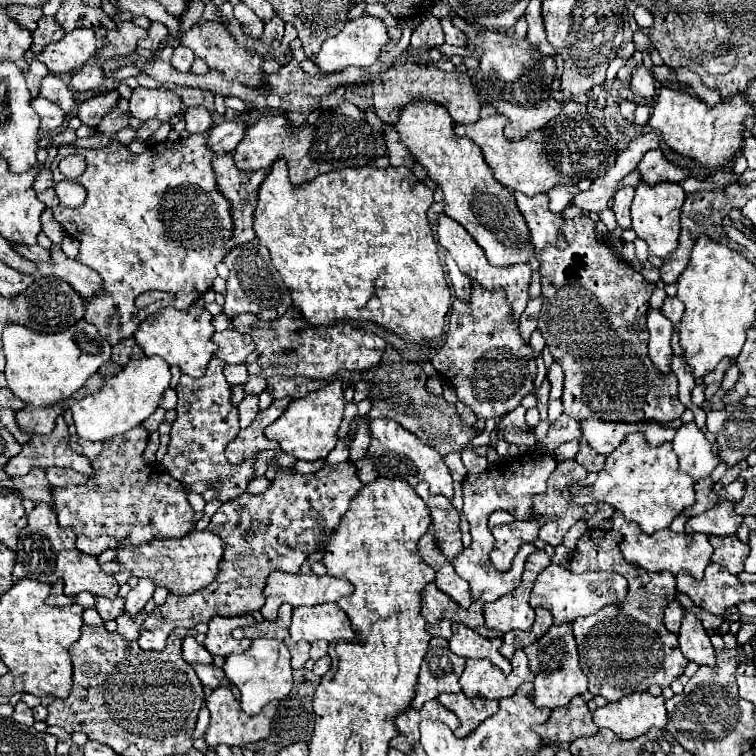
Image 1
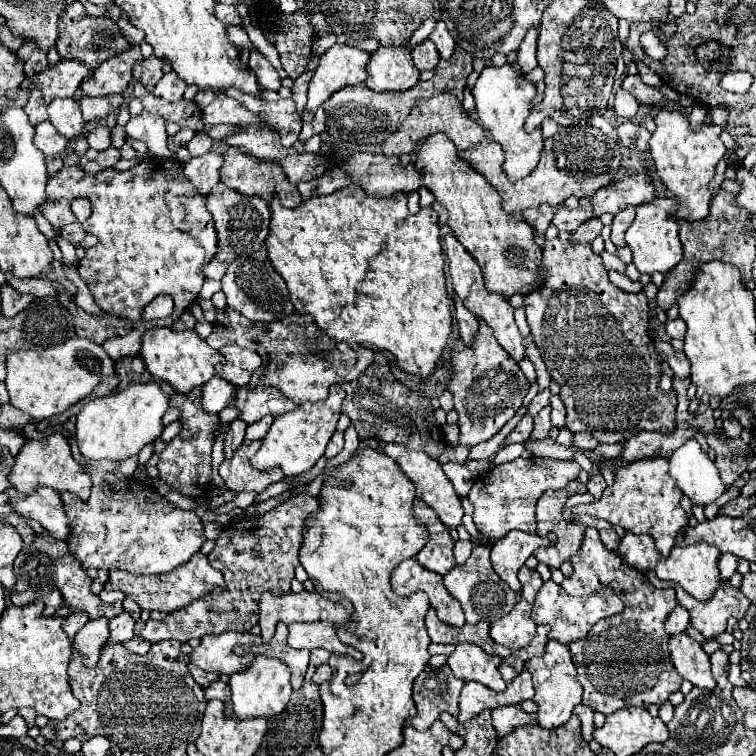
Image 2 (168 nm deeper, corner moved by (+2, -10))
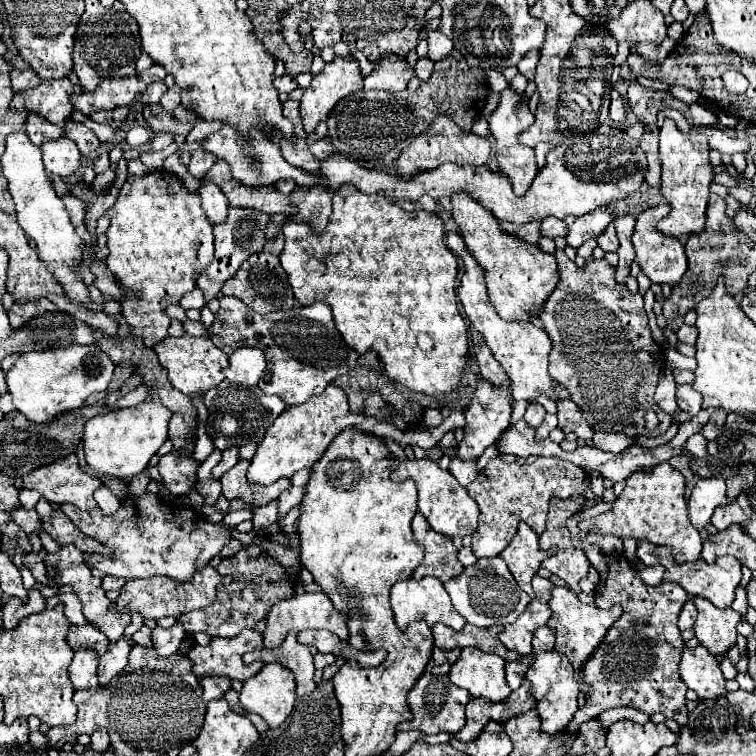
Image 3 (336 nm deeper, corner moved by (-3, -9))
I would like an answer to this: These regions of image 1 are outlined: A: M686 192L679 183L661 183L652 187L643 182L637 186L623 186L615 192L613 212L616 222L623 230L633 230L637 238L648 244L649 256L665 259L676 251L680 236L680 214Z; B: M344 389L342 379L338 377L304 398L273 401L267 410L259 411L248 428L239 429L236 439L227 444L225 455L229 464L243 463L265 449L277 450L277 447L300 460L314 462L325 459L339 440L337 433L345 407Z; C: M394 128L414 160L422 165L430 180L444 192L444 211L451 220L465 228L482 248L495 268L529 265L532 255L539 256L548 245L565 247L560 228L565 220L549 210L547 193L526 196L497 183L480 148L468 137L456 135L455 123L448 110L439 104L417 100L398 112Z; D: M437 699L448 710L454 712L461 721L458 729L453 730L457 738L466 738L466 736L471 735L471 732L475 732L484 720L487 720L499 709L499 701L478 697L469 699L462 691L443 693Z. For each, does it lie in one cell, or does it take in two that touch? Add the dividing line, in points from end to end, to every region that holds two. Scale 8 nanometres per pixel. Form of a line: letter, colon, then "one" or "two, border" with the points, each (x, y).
A: two, border (635, 187), (633, 200), (629, 207), (630, 229)
B: two, border (291, 399), (283, 412), (263, 431), (278, 447)
C: two, border (513, 191), (515, 204), (525, 219), (532, 249), (535, 254)
D: one

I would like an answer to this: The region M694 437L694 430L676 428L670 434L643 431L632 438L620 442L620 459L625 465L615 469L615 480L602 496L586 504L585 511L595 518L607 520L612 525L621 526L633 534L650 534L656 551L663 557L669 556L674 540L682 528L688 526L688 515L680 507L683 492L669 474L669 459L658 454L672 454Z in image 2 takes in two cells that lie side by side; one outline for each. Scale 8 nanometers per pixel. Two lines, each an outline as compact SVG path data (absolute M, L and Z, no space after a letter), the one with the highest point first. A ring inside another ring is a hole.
M676 428L670 434L643 431L620 442L622 450L619 456L625 463L632 463L635 460L655 457L657 454L672 454L693 437L694 430L689 431L684 428Z
M660 455L625 463L615 469L615 480L602 496L586 504L585 511L595 518L607 520L633 534L650 534L656 551L663 557L669 556L674 540L682 528L688 526L688 515L680 507L683 492L669 474L669 459Z

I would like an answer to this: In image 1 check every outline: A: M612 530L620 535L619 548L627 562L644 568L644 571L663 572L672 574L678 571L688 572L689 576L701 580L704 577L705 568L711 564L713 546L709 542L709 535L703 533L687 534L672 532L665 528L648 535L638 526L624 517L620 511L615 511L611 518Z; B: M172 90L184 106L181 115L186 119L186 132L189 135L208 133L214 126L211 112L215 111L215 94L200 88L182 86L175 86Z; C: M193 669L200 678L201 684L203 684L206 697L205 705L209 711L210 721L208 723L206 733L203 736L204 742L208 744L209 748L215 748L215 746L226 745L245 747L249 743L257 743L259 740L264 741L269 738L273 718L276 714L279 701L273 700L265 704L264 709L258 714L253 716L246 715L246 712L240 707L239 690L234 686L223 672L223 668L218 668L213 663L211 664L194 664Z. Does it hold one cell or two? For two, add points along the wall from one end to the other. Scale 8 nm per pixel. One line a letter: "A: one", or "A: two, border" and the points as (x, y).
A: one
B: two, border (210, 113), (202, 105), (198, 105), (192, 107), (185, 116)
C: two, border (207, 693), (223, 685), (238, 699)

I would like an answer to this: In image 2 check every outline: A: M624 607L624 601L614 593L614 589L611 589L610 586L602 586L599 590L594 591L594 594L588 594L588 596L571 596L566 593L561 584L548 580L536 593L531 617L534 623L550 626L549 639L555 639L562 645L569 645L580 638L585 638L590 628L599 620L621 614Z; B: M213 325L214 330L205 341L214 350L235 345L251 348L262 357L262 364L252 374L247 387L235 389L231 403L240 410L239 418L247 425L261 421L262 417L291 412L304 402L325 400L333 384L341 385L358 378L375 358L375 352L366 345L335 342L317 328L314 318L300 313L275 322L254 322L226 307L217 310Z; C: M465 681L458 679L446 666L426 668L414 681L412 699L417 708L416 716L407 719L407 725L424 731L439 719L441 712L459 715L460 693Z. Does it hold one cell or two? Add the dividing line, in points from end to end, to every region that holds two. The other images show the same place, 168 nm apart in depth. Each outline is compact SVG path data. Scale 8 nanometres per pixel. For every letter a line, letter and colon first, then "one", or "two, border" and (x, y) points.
A: one
B: two, border (247, 387), (271, 385), (298, 405)
C: one

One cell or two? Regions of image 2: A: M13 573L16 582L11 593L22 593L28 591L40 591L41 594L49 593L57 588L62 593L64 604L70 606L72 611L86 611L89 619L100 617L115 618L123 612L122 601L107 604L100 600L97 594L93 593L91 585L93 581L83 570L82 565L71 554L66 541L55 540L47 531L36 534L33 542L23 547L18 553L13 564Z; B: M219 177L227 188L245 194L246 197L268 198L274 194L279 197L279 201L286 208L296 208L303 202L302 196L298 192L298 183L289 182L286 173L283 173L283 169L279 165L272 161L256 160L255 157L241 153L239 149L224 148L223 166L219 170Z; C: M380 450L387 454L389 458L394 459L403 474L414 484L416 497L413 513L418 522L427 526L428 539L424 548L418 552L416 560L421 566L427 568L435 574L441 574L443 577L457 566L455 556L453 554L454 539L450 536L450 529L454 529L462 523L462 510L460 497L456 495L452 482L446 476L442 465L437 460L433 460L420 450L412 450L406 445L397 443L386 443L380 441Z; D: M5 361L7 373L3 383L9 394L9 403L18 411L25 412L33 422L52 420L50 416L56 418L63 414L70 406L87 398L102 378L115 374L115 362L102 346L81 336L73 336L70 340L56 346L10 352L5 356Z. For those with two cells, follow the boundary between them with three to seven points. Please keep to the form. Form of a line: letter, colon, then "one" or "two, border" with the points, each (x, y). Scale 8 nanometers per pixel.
A: one
B: one
C: two, border (417, 498), (422, 500), (449, 529)
D: one

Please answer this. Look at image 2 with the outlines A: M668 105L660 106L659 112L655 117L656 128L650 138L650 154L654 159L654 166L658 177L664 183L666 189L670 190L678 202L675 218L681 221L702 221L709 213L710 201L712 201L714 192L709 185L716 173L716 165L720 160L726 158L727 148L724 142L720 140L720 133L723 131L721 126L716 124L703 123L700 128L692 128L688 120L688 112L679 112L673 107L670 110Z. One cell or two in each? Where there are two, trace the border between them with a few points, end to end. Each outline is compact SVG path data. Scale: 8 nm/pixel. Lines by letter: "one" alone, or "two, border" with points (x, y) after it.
A: one

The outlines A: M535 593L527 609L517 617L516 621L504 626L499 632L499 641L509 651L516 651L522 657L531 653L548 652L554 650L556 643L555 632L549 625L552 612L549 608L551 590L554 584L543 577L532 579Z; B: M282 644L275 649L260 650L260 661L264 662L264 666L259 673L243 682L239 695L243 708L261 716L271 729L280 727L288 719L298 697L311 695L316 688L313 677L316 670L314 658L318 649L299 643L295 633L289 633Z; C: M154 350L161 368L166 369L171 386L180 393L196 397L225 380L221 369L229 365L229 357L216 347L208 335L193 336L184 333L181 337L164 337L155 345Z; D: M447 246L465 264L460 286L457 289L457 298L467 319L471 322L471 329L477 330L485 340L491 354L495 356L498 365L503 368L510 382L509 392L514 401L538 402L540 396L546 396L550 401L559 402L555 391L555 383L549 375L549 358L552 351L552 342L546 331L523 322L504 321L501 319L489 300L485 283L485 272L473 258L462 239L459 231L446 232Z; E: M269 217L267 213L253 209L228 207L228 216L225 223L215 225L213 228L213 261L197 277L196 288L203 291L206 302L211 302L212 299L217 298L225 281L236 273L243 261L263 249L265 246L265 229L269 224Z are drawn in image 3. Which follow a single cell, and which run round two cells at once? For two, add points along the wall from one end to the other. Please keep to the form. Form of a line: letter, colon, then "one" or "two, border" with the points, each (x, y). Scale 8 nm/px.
A: two, border (548, 625), (539, 626), (532, 633), (532, 651)
B: two, border (264, 664), (278, 662), (284, 666), (293, 676), (297, 697)
C: one
D: one
E: one

